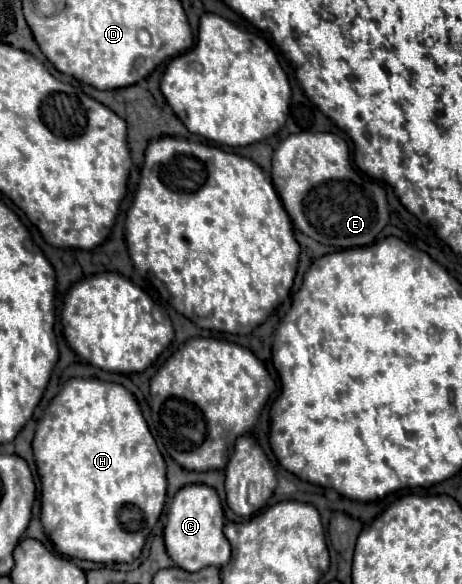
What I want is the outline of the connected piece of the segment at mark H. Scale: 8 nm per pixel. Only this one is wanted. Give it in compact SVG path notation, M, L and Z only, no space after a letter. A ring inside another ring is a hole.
M70 380L48 404L32 442L40 484L40 522L54 548L88 562L132 562L140 556L148 532L156 526L167 497L166 464L134 396L120 384Z

